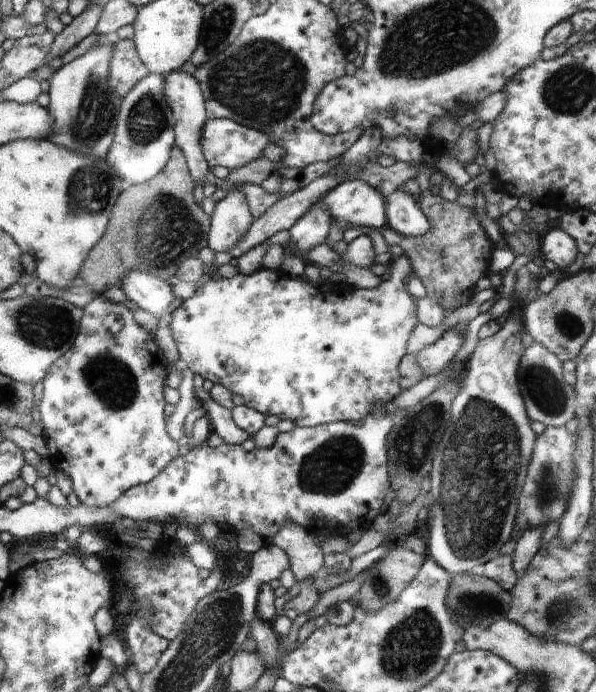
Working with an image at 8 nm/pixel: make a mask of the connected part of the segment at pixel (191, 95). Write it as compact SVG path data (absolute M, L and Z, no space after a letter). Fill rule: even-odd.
M175 71L165 76L163 92L175 121L175 145L185 157L187 168L195 184L197 184L198 181L200 181L201 184L205 184L207 181L206 174L208 174L212 168L203 158L201 148L202 132L209 119L200 84L194 76L188 75L186 72Z

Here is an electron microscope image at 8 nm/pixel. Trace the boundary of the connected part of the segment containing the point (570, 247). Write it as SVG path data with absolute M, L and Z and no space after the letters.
M561 229L548 232L538 248L543 259L552 261L562 272L568 270L579 253L576 242Z

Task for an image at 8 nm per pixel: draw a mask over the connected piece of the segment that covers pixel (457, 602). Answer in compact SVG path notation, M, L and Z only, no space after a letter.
M469 573L454 575L447 597L449 612L453 620L465 630L468 626L488 628L496 620L504 620L511 606L511 592L484 576Z

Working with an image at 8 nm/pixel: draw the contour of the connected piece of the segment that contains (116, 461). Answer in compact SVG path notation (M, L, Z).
M104 295L85 308L73 348L58 358L48 370L44 396L38 406L42 438L49 449L51 466L66 474L80 503L106 507L135 485L153 480L176 458L179 446L166 432L163 396L167 364L161 358L156 340L135 320L123 303L110 302Z

